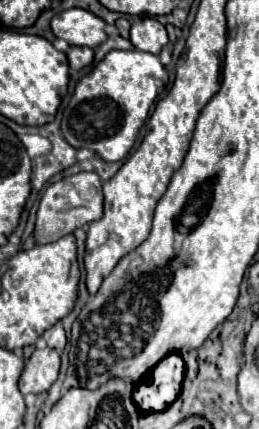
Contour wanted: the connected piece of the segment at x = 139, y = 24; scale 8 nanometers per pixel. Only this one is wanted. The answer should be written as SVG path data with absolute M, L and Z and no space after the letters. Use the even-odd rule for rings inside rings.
M137 17L131 25L131 43L147 53L157 55L167 45L167 31L153 17Z

